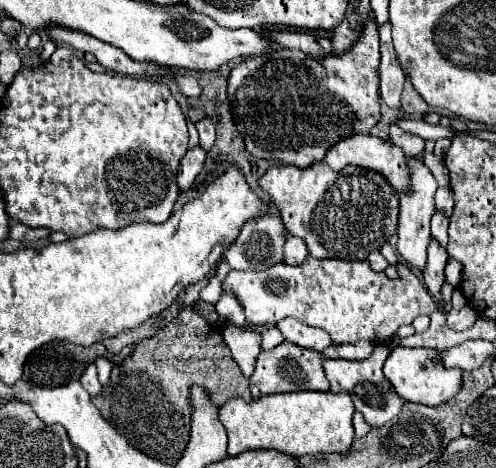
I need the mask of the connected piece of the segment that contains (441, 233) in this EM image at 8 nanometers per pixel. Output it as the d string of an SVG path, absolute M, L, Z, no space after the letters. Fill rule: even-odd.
M436 212L434 216L432 216L432 236L442 244L442 246L446 246L446 242L448 242L448 216L446 214L442 214L442 212Z

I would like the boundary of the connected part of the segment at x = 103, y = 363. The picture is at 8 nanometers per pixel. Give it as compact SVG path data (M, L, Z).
M98 358L96 360L96 366L98 366L98 376L100 376L100 382L106 384L108 378L110 378L110 372L114 368L114 362L108 360L108 358Z

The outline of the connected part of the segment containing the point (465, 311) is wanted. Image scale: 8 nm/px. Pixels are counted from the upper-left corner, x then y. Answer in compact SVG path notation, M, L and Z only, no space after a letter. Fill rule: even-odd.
M464 306L462 310L448 312L448 328L452 330L468 330L476 320L478 314L476 310L472 310L472 306Z

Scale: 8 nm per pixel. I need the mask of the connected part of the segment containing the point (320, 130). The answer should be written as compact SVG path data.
M372 20L366 22L364 34L356 42L356 46L352 46L352 50L342 56L326 56L322 62L316 62L300 50L280 48L276 50L276 54L268 54L268 58L246 58L244 62L240 62L228 76L228 100L234 126L242 134L248 154L254 158L274 158L282 164L306 168L314 162L320 162L328 146L332 146L340 138L354 132L368 134L380 118L378 64L378 26Z

